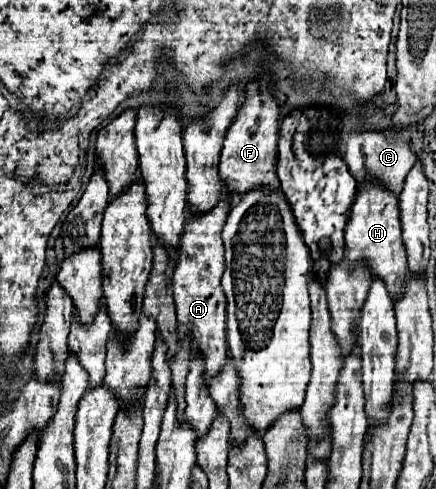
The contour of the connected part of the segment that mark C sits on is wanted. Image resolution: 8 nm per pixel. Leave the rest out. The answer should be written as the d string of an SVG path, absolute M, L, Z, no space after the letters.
M354 131L348 139L348 149L344 155L344 161L348 165L350 175L354 179L366 179L366 175L374 175L374 179L382 179L386 187L394 189L394 195L400 195L402 183L406 175L410 173L410 167L416 163L416 157L412 155L410 147L406 145L404 139L400 139L398 133L394 131Z

